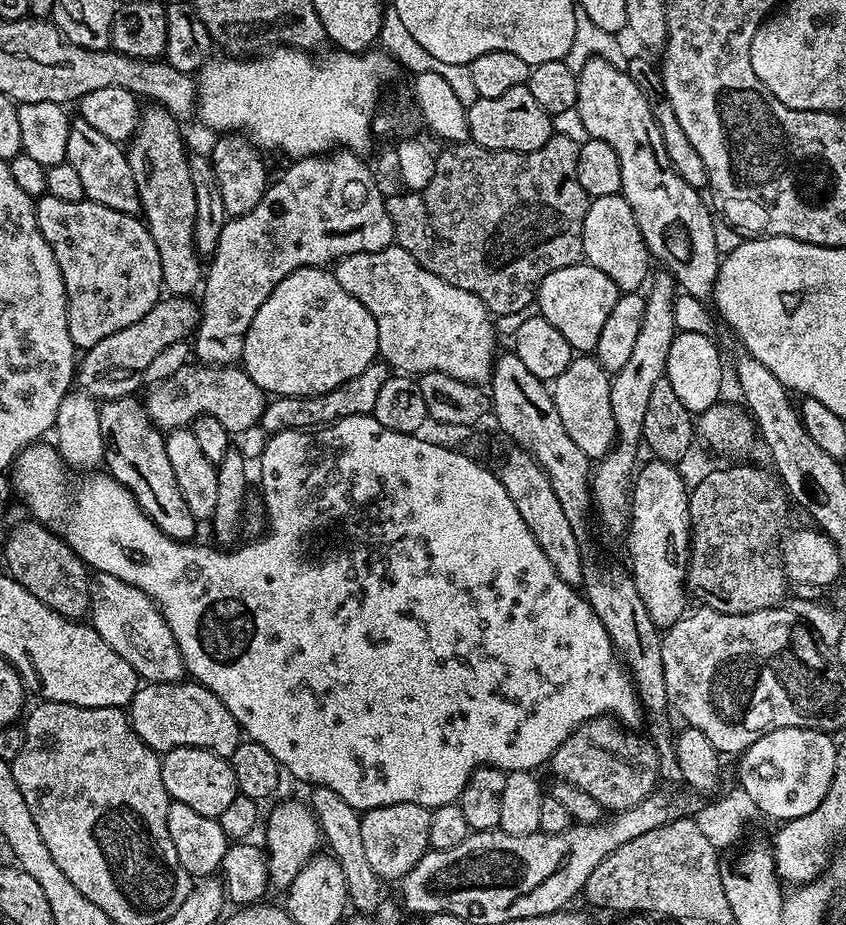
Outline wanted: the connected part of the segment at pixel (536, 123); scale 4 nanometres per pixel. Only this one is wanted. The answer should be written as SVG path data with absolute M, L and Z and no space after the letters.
M527 84L514 86L514 90L506 90L499 98L476 99L467 109L467 116L471 143L495 152L533 152L554 135L553 117L538 106Z

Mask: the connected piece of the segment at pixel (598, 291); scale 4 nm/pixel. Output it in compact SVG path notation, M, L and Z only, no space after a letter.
M581 262L554 270L554 274L546 274L546 278L542 278L538 289L538 312L546 318L546 322L550 322L550 326L554 326L554 330L558 330L558 334L562 334L562 338L566 338L566 342L570 342L573 350L580 354L592 354L598 346L598 334L602 334L602 326L606 318L610 318L610 310L614 310L614 302L618 302L621 294L620 287L610 282L602 270L593 264Z

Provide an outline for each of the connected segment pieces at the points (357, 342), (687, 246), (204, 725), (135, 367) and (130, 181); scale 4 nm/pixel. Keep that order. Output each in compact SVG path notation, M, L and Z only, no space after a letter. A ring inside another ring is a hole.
M327 267L299 268L282 280L258 306L258 314L250 322L248 331L242 337L244 343L244 361L242 367L248 377L273 397L282 396L321 396L323 392L334 390L350 378L358 378L362 370L377 363L380 347L378 346L378 326L358 302L336 281L335 275Z
M593 56L578 70L578 98L574 112L580 115L580 124L591 139L614 146L622 166L620 192L634 210L634 218L642 230L642 238L649 253L655 259L657 256L664 260L663 265L672 272L673 279L687 295L707 297L716 283L722 259L714 242L714 212L709 205L704 204L698 189L682 182L682 178L669 164L666 142L662 142L662 130L658 130L658 122L640 87L629 78L625 69L610 66L610 62Z
M148 682L137 687L130 705L132 729L158 754L171 748L205 748L219 756L232 757L242 739L240 723L211 690L197 682L184 683Z
M165 297L150 311L147 311L138 322L134 322L133 326L110 334L110 337L104 338L102 342L87 349L79 361L76 372L81 389L97 400L133 395L134 390L138 386L141 387L143 374L151 359L160 354L166 346L173 345L174 336L180 336L184 332L184 328L188 328L188 324L192 324L192 320L188 322L184 318L184 310L188 310L184 306L184 297ZM180 312L182 312L182 318L178 316L178 320L174 320L172 314L180 314Z
M73 119L68 135L67 163L78 170L78 179L82 182L85 197L110 210L124 212L127 216L136 216L141 211L140 194L130 170L130 162L125 149L119 143L94 130L85 120Z

